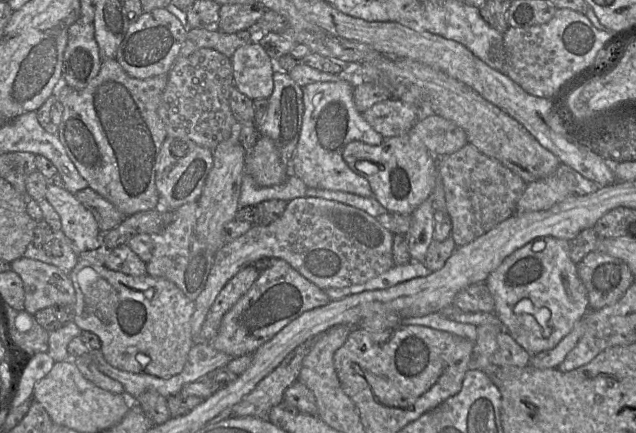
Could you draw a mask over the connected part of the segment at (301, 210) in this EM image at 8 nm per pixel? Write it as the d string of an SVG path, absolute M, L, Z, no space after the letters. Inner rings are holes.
M321 197L288 202L282 216L268 225L253 224L242 236L225 243L216 253L205 287L195 300L191 318L193 343L216 297L240 270L260 258L283 259L307 280L321 288L344 288L380 276L394 266L394 234L376 217L356 207Z

